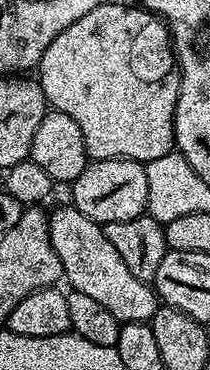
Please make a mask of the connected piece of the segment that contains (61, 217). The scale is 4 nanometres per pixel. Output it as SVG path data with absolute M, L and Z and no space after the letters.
M74 206L66 207L57 209L55 213L52 211L49 216L51 241L53 248L57 250L57 258L61 258L66 283L71 283L70 287L74 291L89 294L89 298L101 302L101 306L105 306L105 310L109 310L109 314L113 314L113 318L117 318L120 325L133 322L148 323L153 318L155 311L161 307L161 301L154 287L148 281L136 278L130 272L129 266L125 266L125 262L121 259L121 254L117 254L113 242L109 242L109 238L105 238L102 224L85 218L85 214L81 214L81 210L77 210Z

